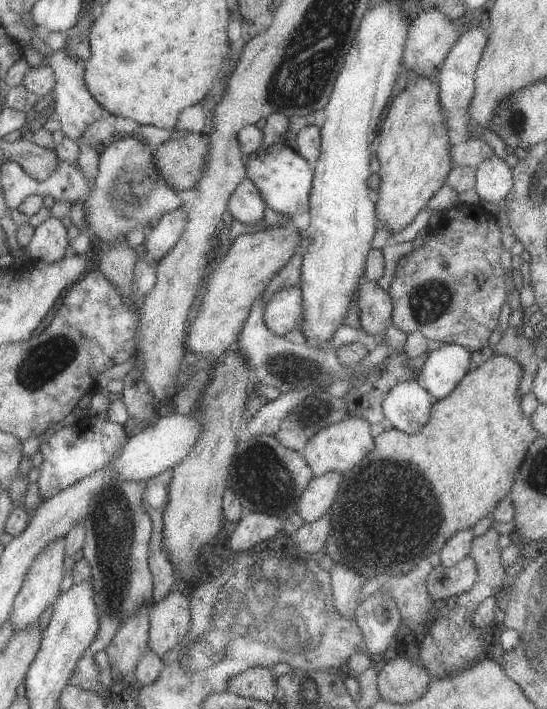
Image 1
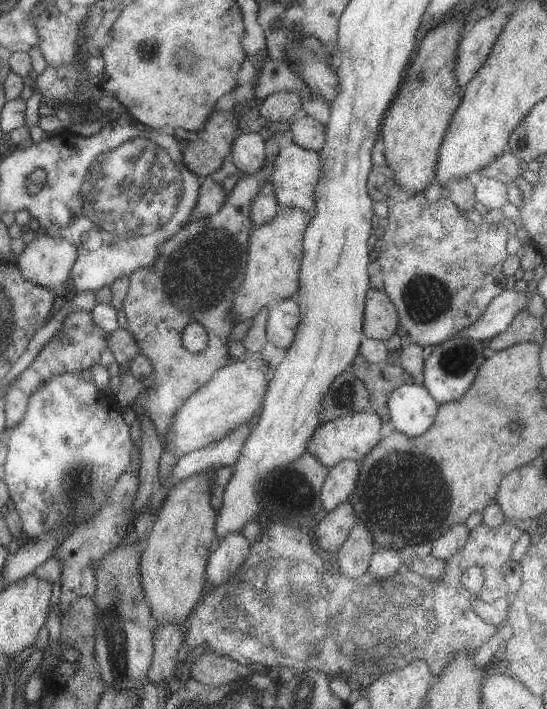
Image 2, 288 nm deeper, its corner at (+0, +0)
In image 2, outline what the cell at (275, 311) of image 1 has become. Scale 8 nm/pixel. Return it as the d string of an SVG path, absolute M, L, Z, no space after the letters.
M293 296L283 298L281 302L273 304L269 314L267 314L265 340L275 348L287 350L291 340L293 340L293 336L295 336L297 322L299 322L297 300Z

